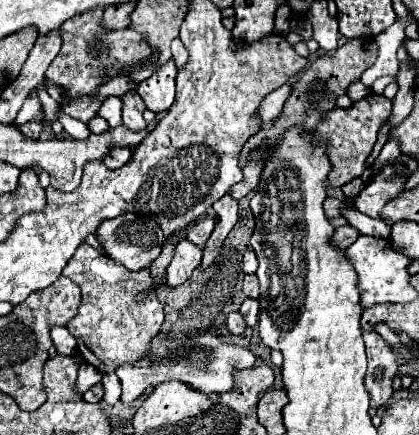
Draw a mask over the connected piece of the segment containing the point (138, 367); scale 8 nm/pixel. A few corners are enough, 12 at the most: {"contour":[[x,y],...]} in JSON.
{"contour":[[216,329],[156,333],[138,361],[116,369],[120,399],[174,381],[200,393],[232,391],[254,367],[250,349]]}

